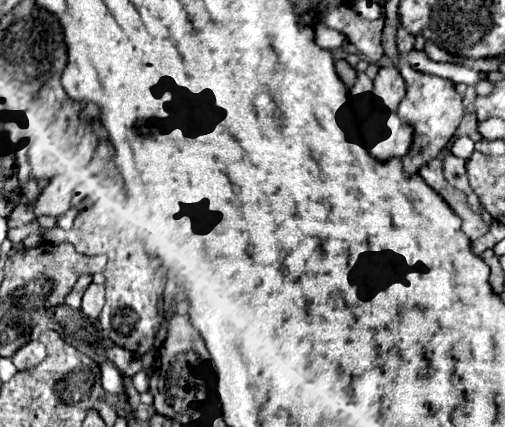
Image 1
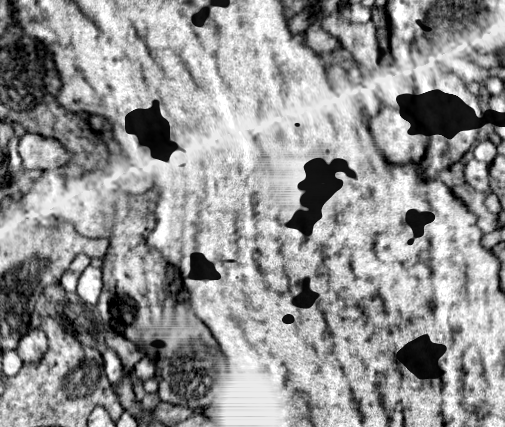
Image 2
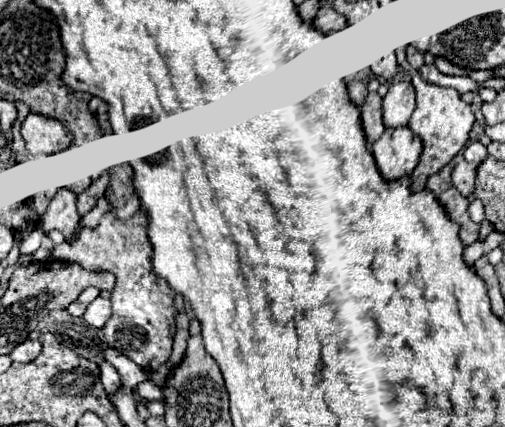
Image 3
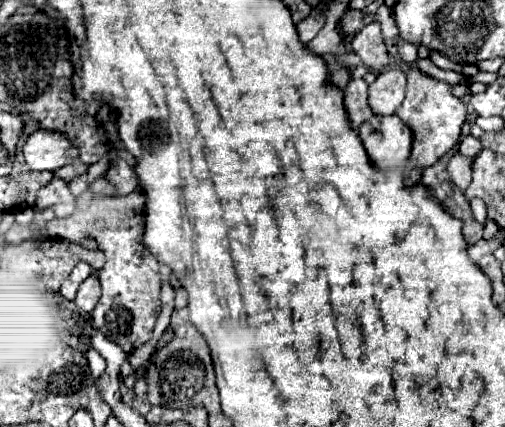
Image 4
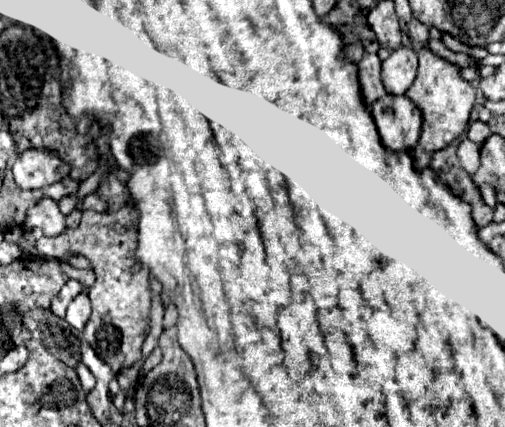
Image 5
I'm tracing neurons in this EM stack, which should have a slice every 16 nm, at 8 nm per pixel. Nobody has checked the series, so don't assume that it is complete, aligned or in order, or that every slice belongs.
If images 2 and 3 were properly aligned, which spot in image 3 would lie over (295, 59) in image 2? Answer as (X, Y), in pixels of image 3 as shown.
(305, 42)

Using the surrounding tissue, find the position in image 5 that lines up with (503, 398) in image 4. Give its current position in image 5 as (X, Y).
(492, 417)

